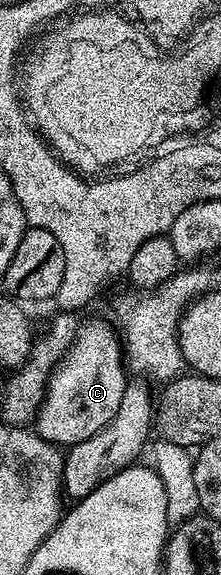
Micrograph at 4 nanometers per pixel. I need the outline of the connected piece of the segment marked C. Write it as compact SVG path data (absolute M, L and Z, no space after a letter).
M90 320L87 324L85 321L46 383L46 397L38 408L36 428L39 433L48 434L55 445L69 446L92 438L120 410L128 369L119 333L111 325L110 328L102 320Z

